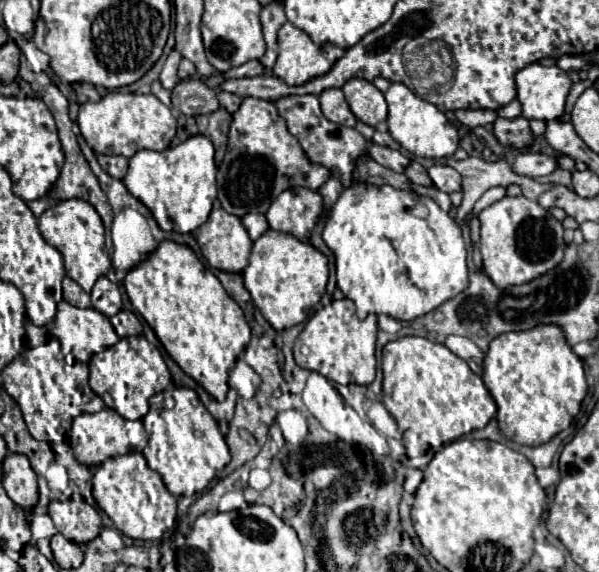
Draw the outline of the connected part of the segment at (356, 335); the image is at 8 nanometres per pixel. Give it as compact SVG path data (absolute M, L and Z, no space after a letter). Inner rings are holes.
M347 298L333 300L329 306L323 306L319 312L315 312L309 322L305 324L303 332L295 340L295 362L305 368L323 374L327 380L337 384L361 384L367 386L375 378L375 340L377 340L377 315L369 314L365 320L359 320L355 314L355 304Z

